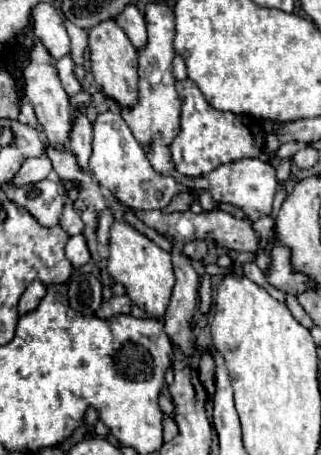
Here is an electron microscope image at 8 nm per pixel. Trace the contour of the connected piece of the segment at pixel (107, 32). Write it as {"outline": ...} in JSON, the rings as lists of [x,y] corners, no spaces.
{"outline":[[[103,21],[89,29],[91,69],[105,99],[115,101],[119,107],[133,107],[137,103],[137,49],[127,39],[125,31],[115,21]]]}

